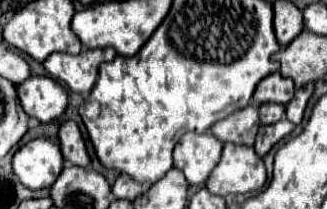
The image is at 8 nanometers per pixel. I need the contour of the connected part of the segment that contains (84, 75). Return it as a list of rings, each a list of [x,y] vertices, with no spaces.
[[[84,48],[76,56],[66,52],[54,52],[44,60],[44,68],[52,78],[66,84],[72,92],[86,94],[92,90],[98,78],[100,62],[104,62],[104,50]]]

